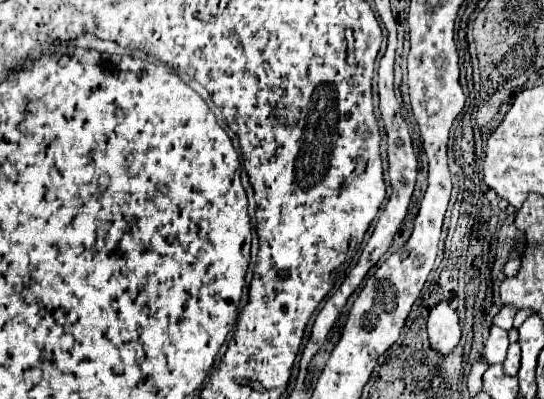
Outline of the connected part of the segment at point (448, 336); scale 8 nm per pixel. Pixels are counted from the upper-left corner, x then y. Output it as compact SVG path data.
M440 301L430 309L428 337L432 349L436 349L440 355L446 355L458 345L460 335L460 317L450 301Z

